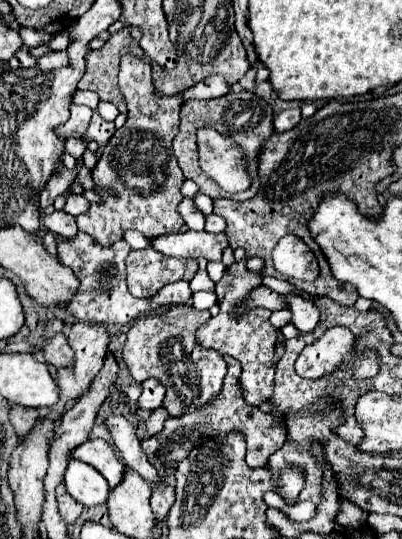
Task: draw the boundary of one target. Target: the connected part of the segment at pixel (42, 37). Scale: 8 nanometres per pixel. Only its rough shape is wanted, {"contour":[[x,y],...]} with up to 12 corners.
{"contour":[[20,28],[24,44],[46,46],[54,34],[36,32],[30,28]]}

